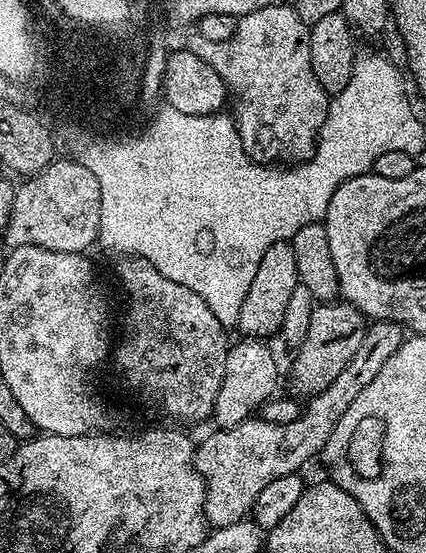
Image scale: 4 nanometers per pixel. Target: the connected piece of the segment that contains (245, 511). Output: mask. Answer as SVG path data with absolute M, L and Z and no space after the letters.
M372 321L367 326L362 335L362 344L358 351L354 351L350 363L335 376L334 381L330 383L321 393L315 394L307 403L308 407L301 412L300 417L292 423L266 422L261 419L249 419L243 421L241 425L236 425L233 429L217 428L216 433L212 433L204 442L196 445L196 469L204 476L204 519L212 529L221 529L230 527L230 523L238 523L245 520L251 514L254 505L254 499L258 497L262 487L274 479L282 479L282 475L291 473L300 473L303 465L311 457L319 458L326 447L326 439L330 439L330 431L346 415L350 403L362 395L362 387L368 386L374 375L382 371L382 366L394 351L406 340L406 330L404 326L399 325L397 321Z

